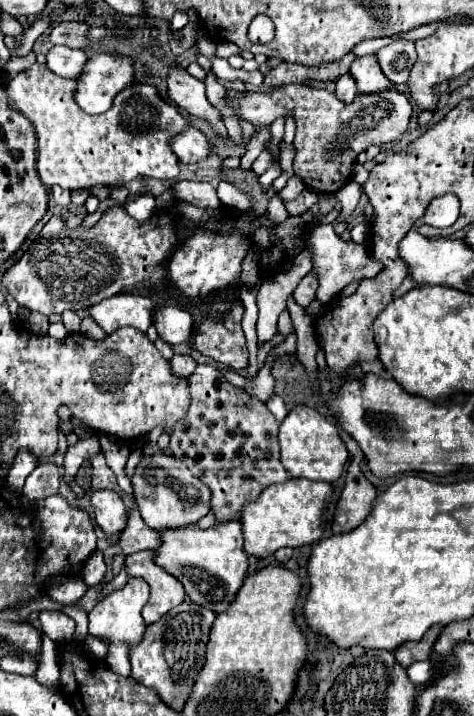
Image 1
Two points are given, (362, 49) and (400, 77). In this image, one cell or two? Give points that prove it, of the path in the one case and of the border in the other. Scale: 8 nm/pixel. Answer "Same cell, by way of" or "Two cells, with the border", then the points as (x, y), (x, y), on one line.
Two cells, with the border (375, 55), (383, 46), (393, 43), (397, 38)

